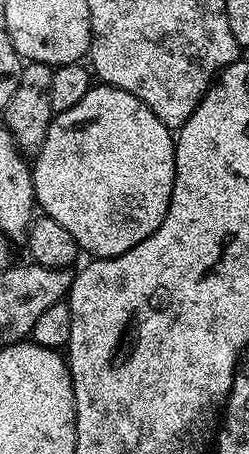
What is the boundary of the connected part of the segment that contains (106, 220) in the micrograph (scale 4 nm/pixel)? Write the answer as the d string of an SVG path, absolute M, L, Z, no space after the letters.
M95 83L81 103L52 116L45 143L34 154L31 178L38 208L57 219L84 254L95 259L116 257L153 235L165 219L175 182L175 137L141 99Z

